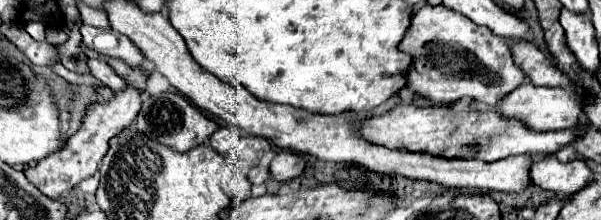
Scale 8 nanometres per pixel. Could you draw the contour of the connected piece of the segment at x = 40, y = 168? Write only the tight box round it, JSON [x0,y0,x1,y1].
[26,43,148,199]

